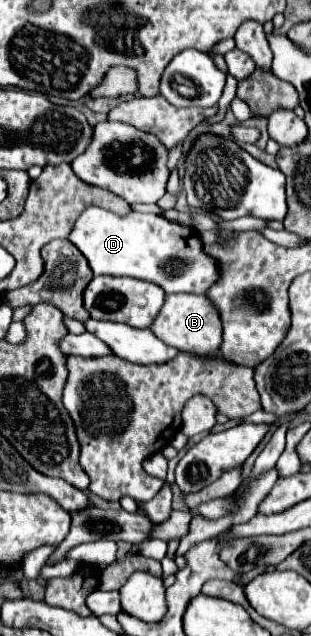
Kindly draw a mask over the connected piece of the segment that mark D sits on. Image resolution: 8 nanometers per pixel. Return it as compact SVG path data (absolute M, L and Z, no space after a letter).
M88 207L68 235L80 253L88 259L94 275L124 275L160 285L166 293L196 293L204 295L206 289L218 279L218 263L202 251L198 233L152 213L116 215L100 207Z

